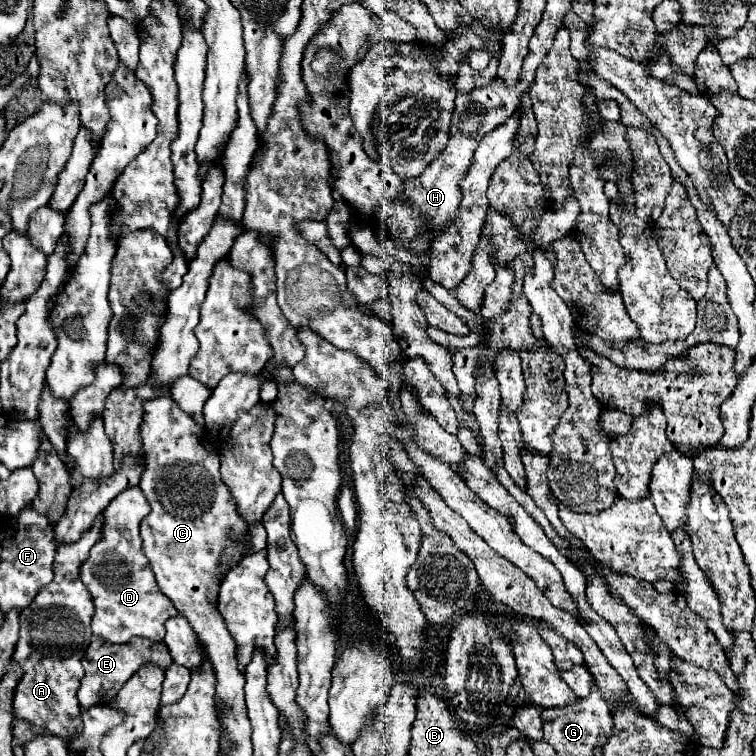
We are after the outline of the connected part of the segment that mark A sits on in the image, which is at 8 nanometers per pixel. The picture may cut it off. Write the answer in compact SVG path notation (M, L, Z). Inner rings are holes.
M101 516L97 518L97 524L93 524L93 528L85 532L81 540L77 540L77 544L57 548L53 562L55 578L45 588L41 588L33 604L21 612L19 642L11 656L11 662L23 668L23 676L19 678L13 692L15 716L33 720L41 732L49 732L65 740L77 732L77 728L81 728L77 688L85 674L81 658L91 642L89 622L95 608L89 590L79 580L79 566L85 562L85 556L89 556L89 548L97 542L99 528Z

